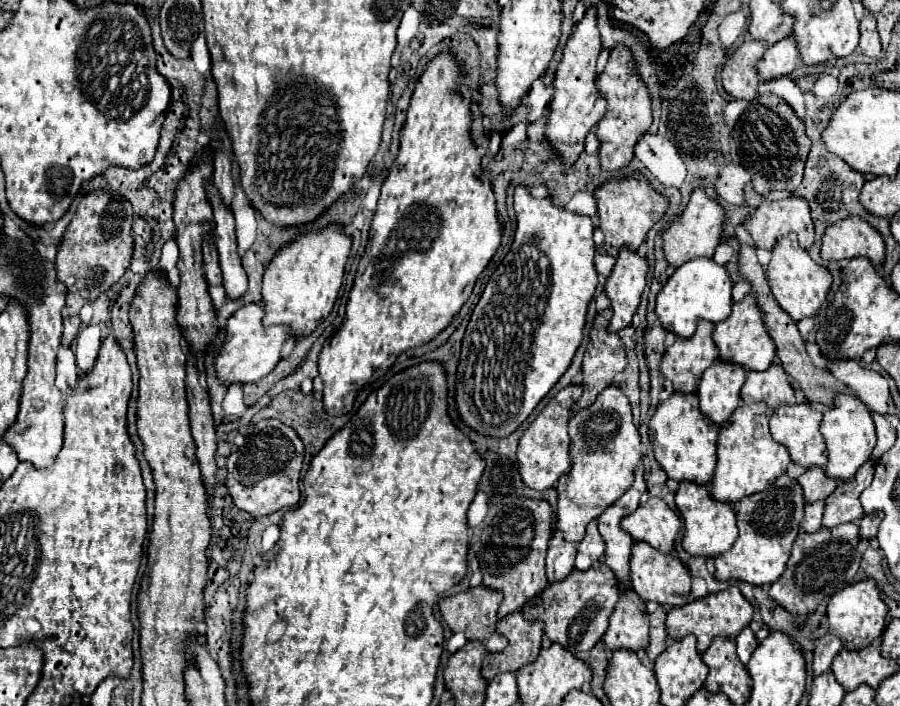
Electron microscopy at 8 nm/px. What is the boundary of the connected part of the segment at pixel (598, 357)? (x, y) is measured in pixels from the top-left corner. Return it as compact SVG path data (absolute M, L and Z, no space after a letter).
M608 308L608 310L600 312L600 314L596 314L596 318L594 318L594 330L592 330L592 334L590 334L590 346L588 346L586 356L584 356L584 362L582 362L582 372L584 372L582 386L584 386L584 394L582 394L580 400L574 404L576 410L590 406L590 404L596 400L596 396L598 396L606 386L610 386L610 384L614 382L616 374L626 368L626 362L628 362L628 358L626 358L626 346L622 344L618 332L608 332L610 316L612 316L612 312L610 312L610 308Z

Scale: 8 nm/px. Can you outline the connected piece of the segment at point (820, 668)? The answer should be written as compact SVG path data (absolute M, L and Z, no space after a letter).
M826 634L818 638L814 650L814 674L824 674L830 670L834 656L842 650L842 640L836 634Z

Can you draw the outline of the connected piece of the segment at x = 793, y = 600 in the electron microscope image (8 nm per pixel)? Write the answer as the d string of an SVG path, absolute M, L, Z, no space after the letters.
M852 522L834 528L820 528L818 532L812 534L800 532L792 546L788 568L772 584L768 592L770 598L774 598L778 604L782 604L786 610L794 614L804 616L808 612L814 612L818 604L824 602L824 598L832 596L834 592L854 582L854 576L862 562L862 554L858 552L858 542L860 542L860 530Z

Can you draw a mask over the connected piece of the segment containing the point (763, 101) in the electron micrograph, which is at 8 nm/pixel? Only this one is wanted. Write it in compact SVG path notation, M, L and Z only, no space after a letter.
M766 94L750 102L750 106L738 118L732 138L736 142L738 162L752 174L754 190L762 196L768 192L794 192L804 176L806 156L810 152L810 140L804 132L804 120L778 96Z

